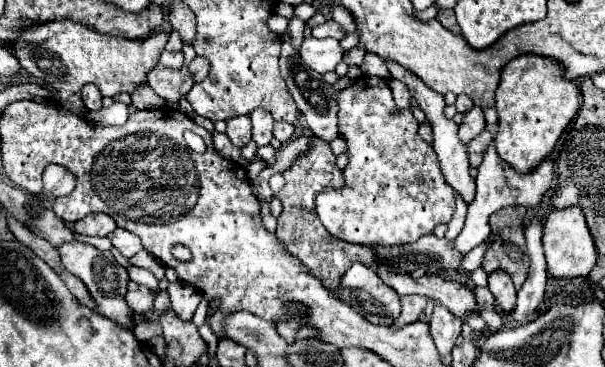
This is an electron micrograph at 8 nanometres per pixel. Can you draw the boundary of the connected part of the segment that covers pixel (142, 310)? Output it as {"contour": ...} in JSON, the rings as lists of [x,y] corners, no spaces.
{"contour":[[[129,282],[129,292],[127,292],[127,304],[139,312],[139,314],[147,314],[153,310],[153,300],[155,294],[153,290],[149,290],[147,286],[139,286],[135,282]]]}

